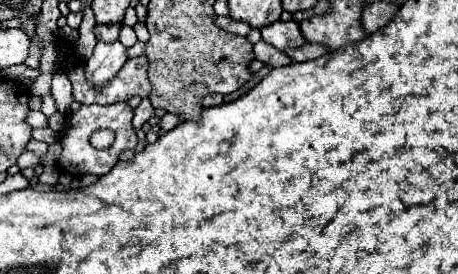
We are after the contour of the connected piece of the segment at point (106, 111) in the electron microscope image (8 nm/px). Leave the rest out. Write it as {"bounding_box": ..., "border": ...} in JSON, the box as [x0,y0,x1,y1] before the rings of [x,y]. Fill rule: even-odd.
{"bounding_box":[58,101,138,175],"border":[[[126,101],[122,103],[112,103],[112,105],[82,105],[78,111],[74,111],[66,123],[64,123],[64,131],[60,137],[62,143],[62,155],[58,161],[58,167],[70,175],[106,175],[118,161],[118,155],[126,149],[134,149],[138,139],[132,127],[132,111],[128,109]],[[96,129],[110,129],[114,131],[116,139],[108,149],[94,149],[90,145],[90,135]]]}

